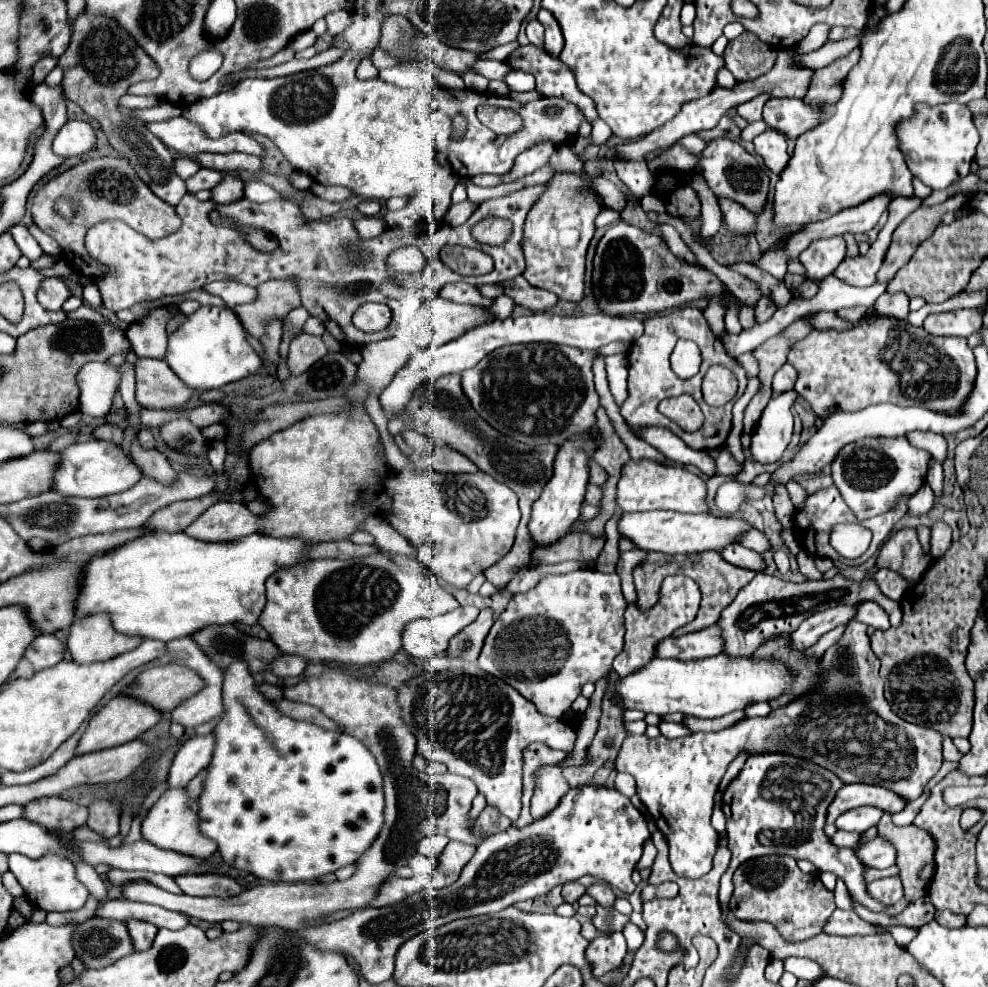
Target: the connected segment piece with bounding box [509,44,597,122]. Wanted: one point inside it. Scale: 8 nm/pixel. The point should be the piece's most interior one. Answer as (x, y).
(554, 78)

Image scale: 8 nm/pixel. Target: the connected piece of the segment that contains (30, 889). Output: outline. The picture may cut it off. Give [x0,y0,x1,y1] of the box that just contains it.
[9,852,87,912]

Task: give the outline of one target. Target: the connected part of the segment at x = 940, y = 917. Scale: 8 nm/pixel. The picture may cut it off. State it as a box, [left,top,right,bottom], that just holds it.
[935,910,967,929]

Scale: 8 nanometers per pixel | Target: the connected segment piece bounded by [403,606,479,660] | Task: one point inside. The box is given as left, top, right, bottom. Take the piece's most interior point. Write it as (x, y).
(427, 637)

